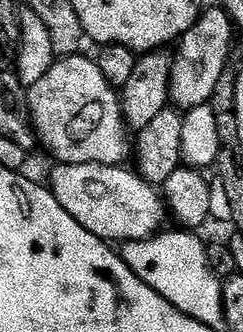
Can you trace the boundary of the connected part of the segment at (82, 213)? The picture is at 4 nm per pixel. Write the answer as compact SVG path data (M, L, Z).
M55 164L50 173L49 186L55 199L62 206L62 212L73 224L88 227L91 233L109 235L108 233L130 233L133 239L144 240L155 235L155 228L148 227L148 223L155 223L160 229L165 219L168 219L167 204L157 189L133 170L126 170L125 166L104 166L100 164Z

